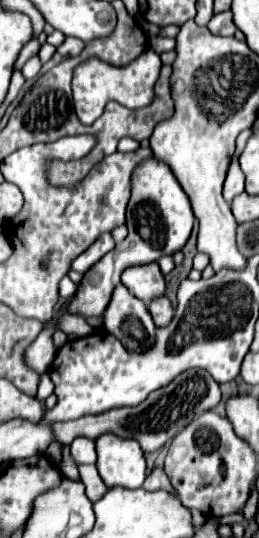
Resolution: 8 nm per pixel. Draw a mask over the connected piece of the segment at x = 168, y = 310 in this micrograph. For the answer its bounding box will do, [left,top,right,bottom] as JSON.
[148,296,174,326]

